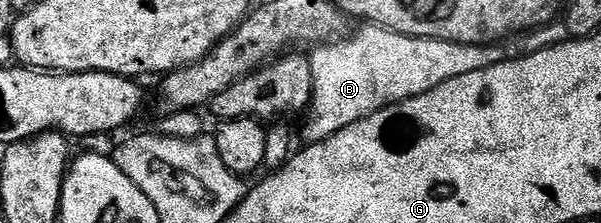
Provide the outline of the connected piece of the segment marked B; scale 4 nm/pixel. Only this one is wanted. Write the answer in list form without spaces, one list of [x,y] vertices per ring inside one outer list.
[[[375,24],[360,27],[356,36],[348,40],[336,39],[323,42],[310,53],[313,70],[313,94],[311,106],[305,113],[304,141],[316,144],[341,130],[353,126],[366,116],[380,112],[388,104],[400,104],[403,100],[417,98],[461,74],[473,74],[473,70],[485,70],[508,59],[509,52],[503,46],[481,44],[455,44],[451,40],[434,40],[397,34]]]

